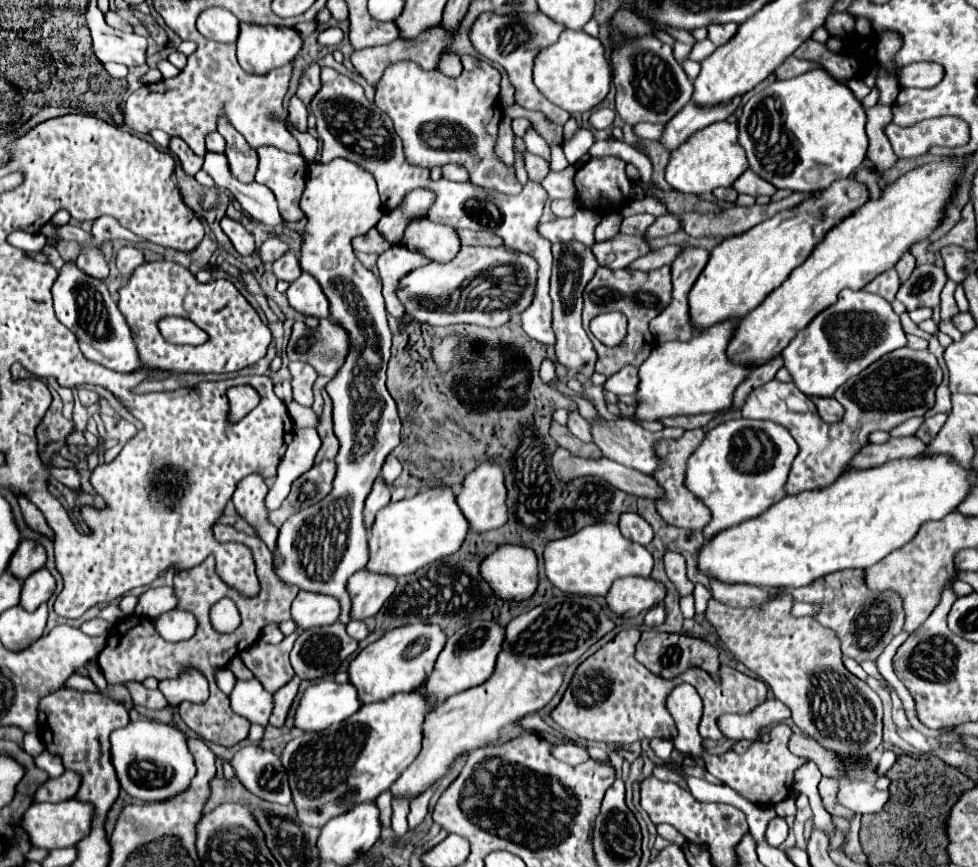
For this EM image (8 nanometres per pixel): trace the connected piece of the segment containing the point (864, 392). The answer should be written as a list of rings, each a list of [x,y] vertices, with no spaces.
[[[903,347],[881,357],[857,377],[851,377],[835,393],[835,399],[845,407],[845,417],[837,425],[825,423],[817,415],[817,409],[807,409],[807,397],[797,395],[797,387],[793,383],[781,383],[777,379],[755,389],[741,407],[741,415],[747,419],[771,419],[789,429],[799,445],[799,453],[793,461],[785,491],[789,495],[797,495],[801,491],[823,489],[845,473],[853,453],[867,443],[871,431],[891,431],[911,417],[923,417],[935,403],[935,389],[939,387],[941,377],[941,367],[929,349],[915,351]]]

